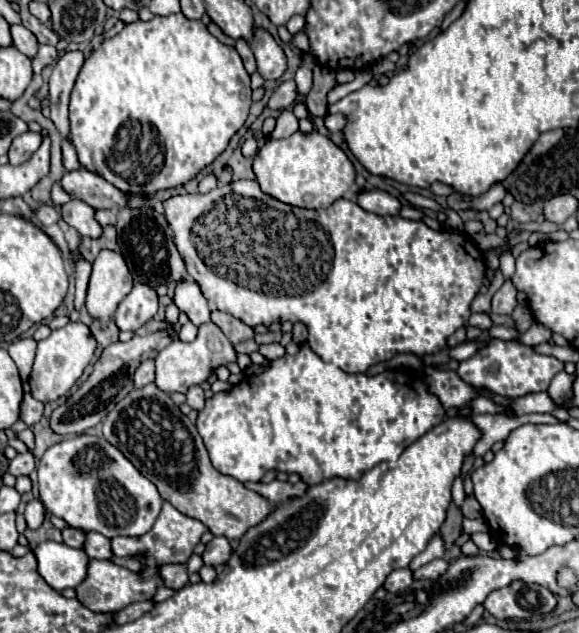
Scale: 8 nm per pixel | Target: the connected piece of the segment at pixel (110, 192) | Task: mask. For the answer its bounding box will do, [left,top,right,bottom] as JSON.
[60,169,128,209]

